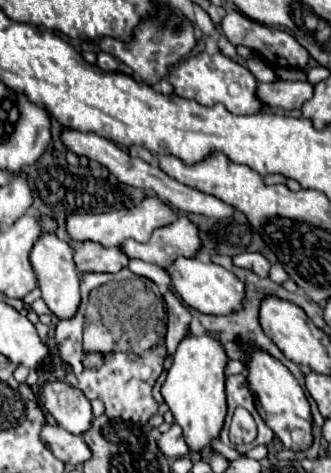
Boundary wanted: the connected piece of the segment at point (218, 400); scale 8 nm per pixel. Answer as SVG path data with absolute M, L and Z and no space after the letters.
M188 332L174 352L174 364L168 370L168 378L162 386L164 402L170 406L176 422L182 426L186 442L190 450L200 452L216 438L222 430L226 416L226 392L224 392L224 366L228 364L228 356L222 344L212 336L194 336Z

